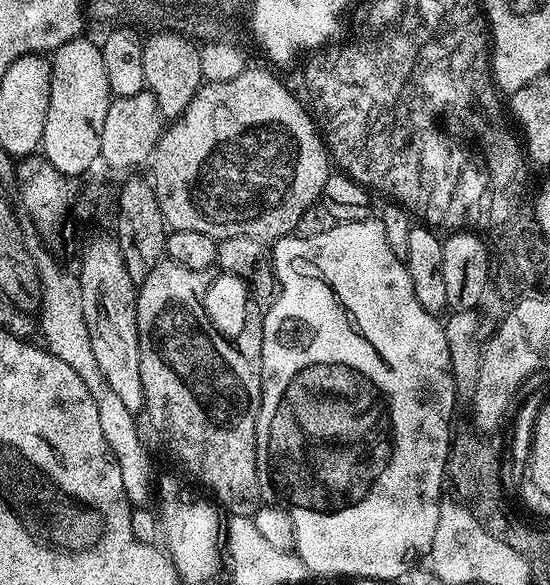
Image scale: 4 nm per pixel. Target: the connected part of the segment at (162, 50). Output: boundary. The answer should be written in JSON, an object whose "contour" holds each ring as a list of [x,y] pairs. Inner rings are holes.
{"contour":[[[178,30],[156,32],[147,35],[142,46],[146,88],[156,98],[156,106],[160,106],[163,117],[170,122],[178,120],[204,83],[200,70],[199,45],[194,45],[193,39],[187,39]]]}

